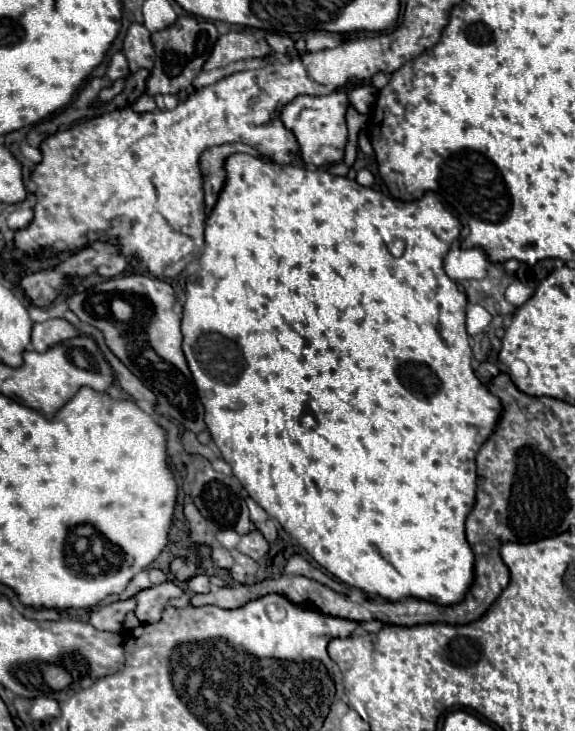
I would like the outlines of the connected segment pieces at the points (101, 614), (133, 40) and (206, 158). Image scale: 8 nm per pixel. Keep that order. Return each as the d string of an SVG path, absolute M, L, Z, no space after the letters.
M124 599L124 601L114 601L106 607L94 607L90 613L90 625L94 625L100 631L110 631L110 633L122 633L122 623L128 611L136 609L136 599Z
M140 23L130 25L124 37L124 55L128 59L132 73L140 67L144 69L154 67L154 47L150 43L150 31L144 25Z
M226 143L226 145L214 145L206 149L200 157L200 171L204 177L204 193L206 193L206 213L214 207L218 199L218 191L224 185L226 173L224 173L224 159L238 151L250 151L244 143Z

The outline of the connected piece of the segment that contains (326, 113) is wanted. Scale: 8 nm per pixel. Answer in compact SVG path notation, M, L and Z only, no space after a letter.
M332 91L330 95L324 95L324 97L300 95L282 109L280 119L290 131L294 131L306 165L322 167L326 163L338 163L344 159L344 147L348 143L348 129L346 129L346 121L344 121L346 105L348 105L346 93Z

